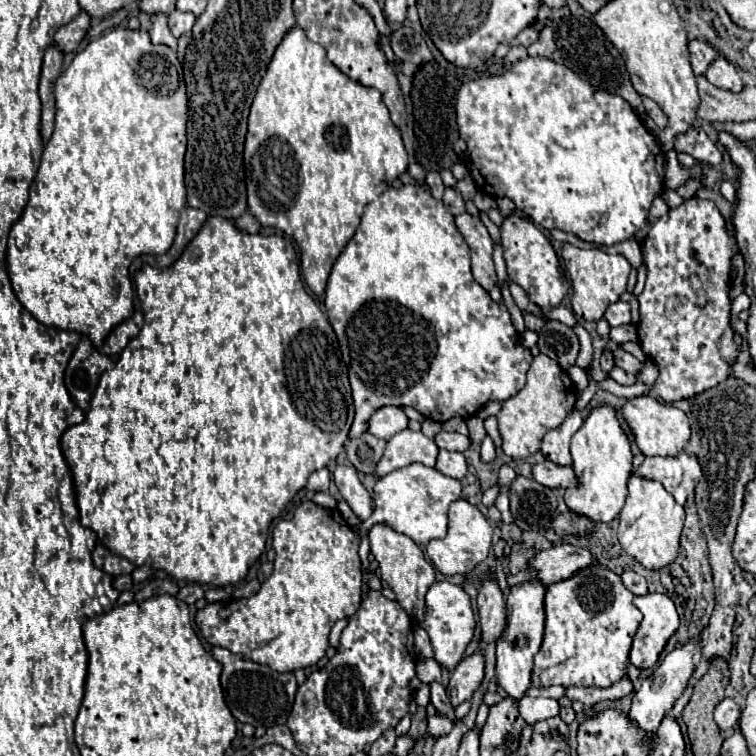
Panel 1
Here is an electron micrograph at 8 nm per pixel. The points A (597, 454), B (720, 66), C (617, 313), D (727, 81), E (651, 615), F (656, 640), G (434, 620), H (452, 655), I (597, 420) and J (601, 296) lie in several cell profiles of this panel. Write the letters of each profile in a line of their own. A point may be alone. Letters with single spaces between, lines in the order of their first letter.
A I
B D
C
E F
G H
J

